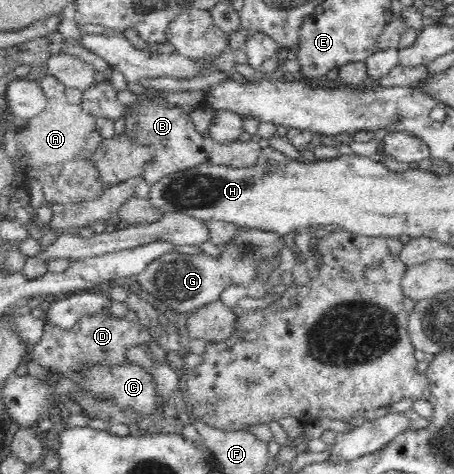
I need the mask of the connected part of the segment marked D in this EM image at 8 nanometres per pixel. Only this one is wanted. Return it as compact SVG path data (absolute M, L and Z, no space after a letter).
M84 315L74 327L69 330L62 329L52 323L44 327L44 335L40 344L29 353L29 361L37 363L50 372L69 372L82 366L91 366L94 362L106 364L121 364L127 362L126 351L130 347L142 345L151 339L150 332L138 321L116 318L116 315Z

